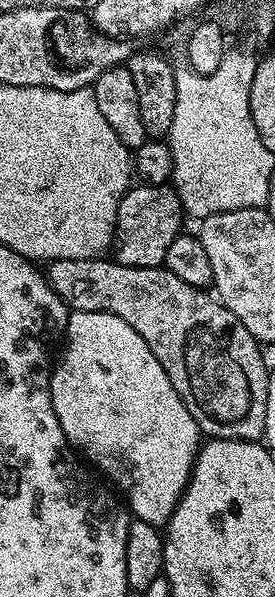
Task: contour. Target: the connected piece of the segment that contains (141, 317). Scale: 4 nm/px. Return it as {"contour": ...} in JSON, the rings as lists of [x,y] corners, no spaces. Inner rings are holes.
{"contour":[[[99,256],[80,260],[56,260],[45,267],[46,281],[50,283],[56,296],[60,296],[62,303],[71,311],[108,312],[112,316],[120,316],[120,320],[124,320],[124,324],[136,328],[136,332],[140,332],[140,336],[144,336],[144,344],[148,344],[148,348],[152,348],[152,356],[156,356],[156,360],[161,358],[166,360],[168,350],[164,350],[164,348],[180,348],[176,358],[184,356],[188,360],[186,362],[188,374],[196,386],[200,400],[204,400],[204,392],[202,392],[204,382],[196,382],[196,330],[204,332],[204,342],[206,342],[206,330],[224,336],[226,330],[234,326],[236,316],[232,316],[232,312],[228,312],[228,308],[223,306],[217,297],[211,296],[206,290],[198,290],[192,284],[184,284],[184,280],[172,276],[172,272],[168,272],[162,266],[136,268],[120,264],[117,260],[110,259],[109,262],[108,259],[109,257]]]}

